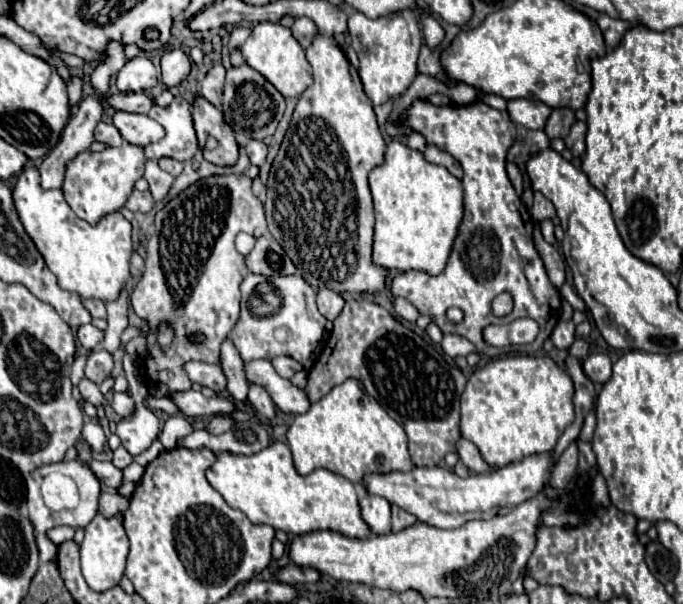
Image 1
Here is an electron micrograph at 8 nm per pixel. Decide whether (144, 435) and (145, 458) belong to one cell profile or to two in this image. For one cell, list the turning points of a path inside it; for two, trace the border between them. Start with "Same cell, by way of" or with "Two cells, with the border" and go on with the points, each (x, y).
Two cells, with the border (134, 457), (136, 455), (141, 455), (144, 451), (151, 447), (151, 445), (156, 439), (158, 439)

